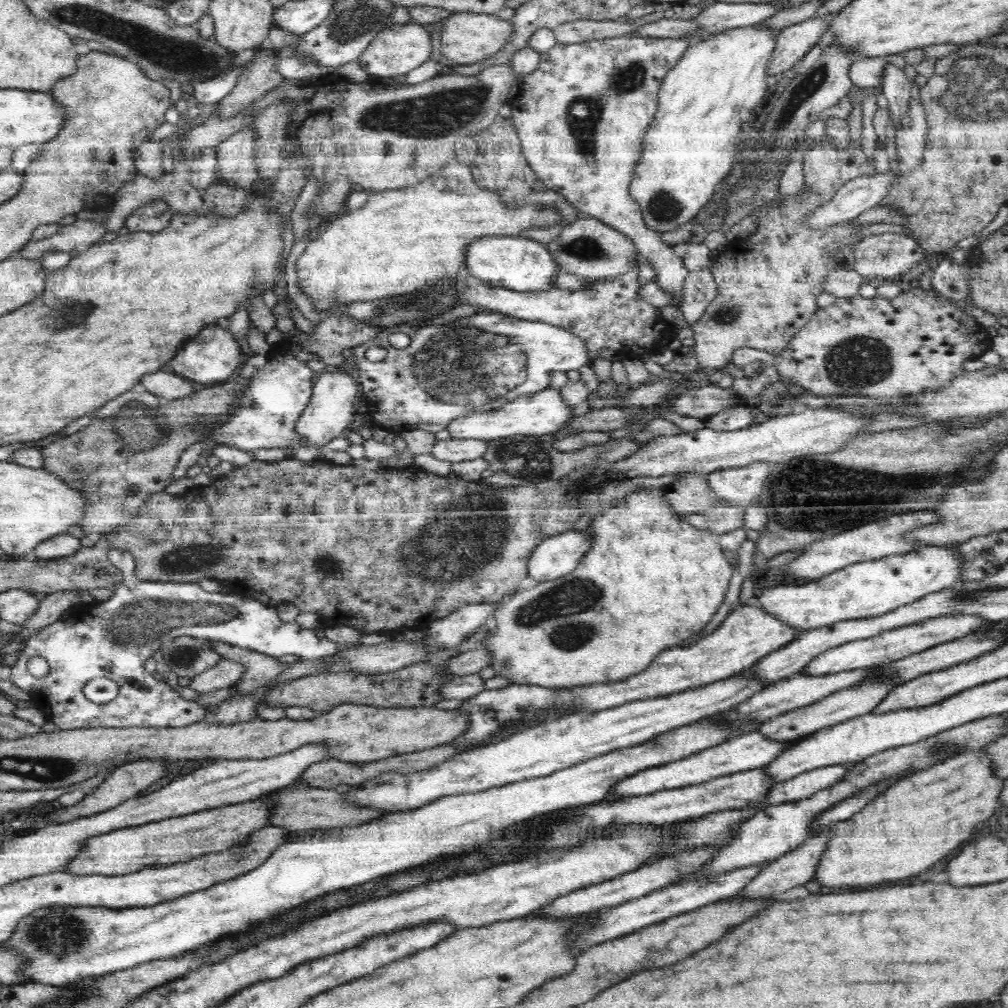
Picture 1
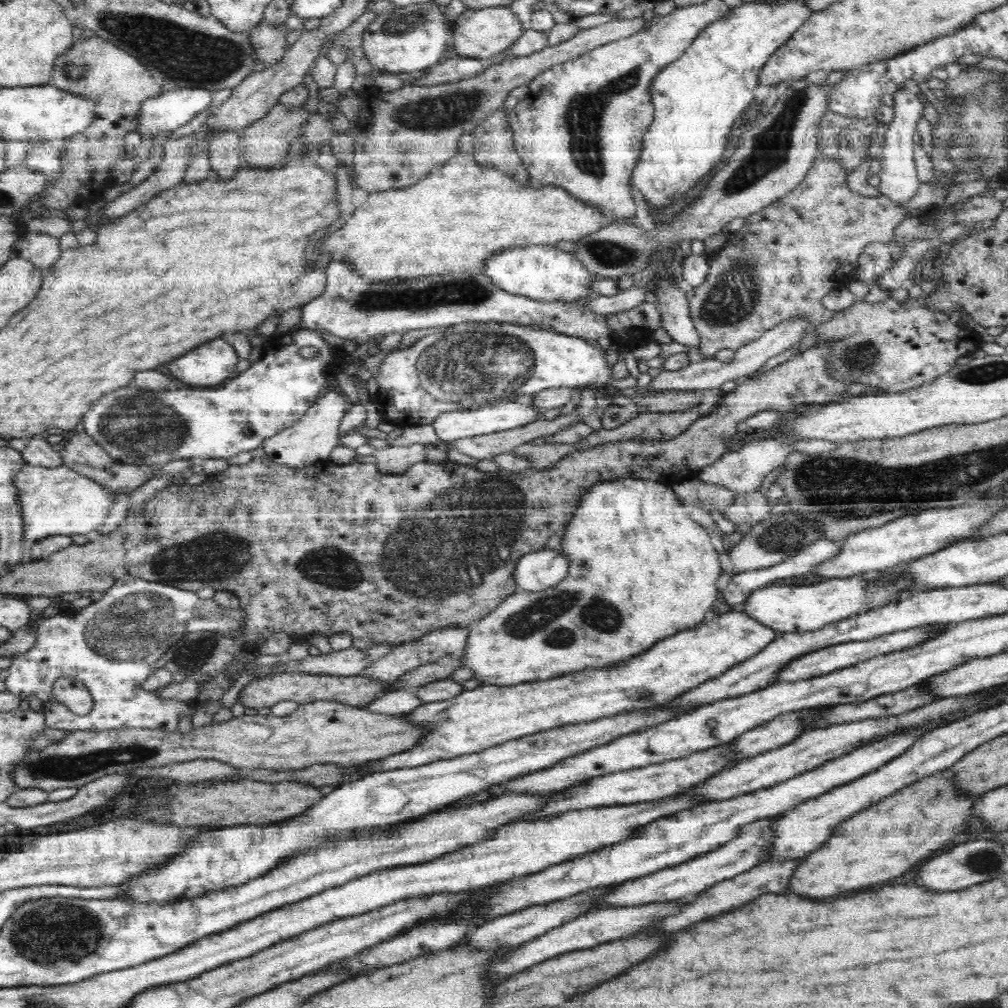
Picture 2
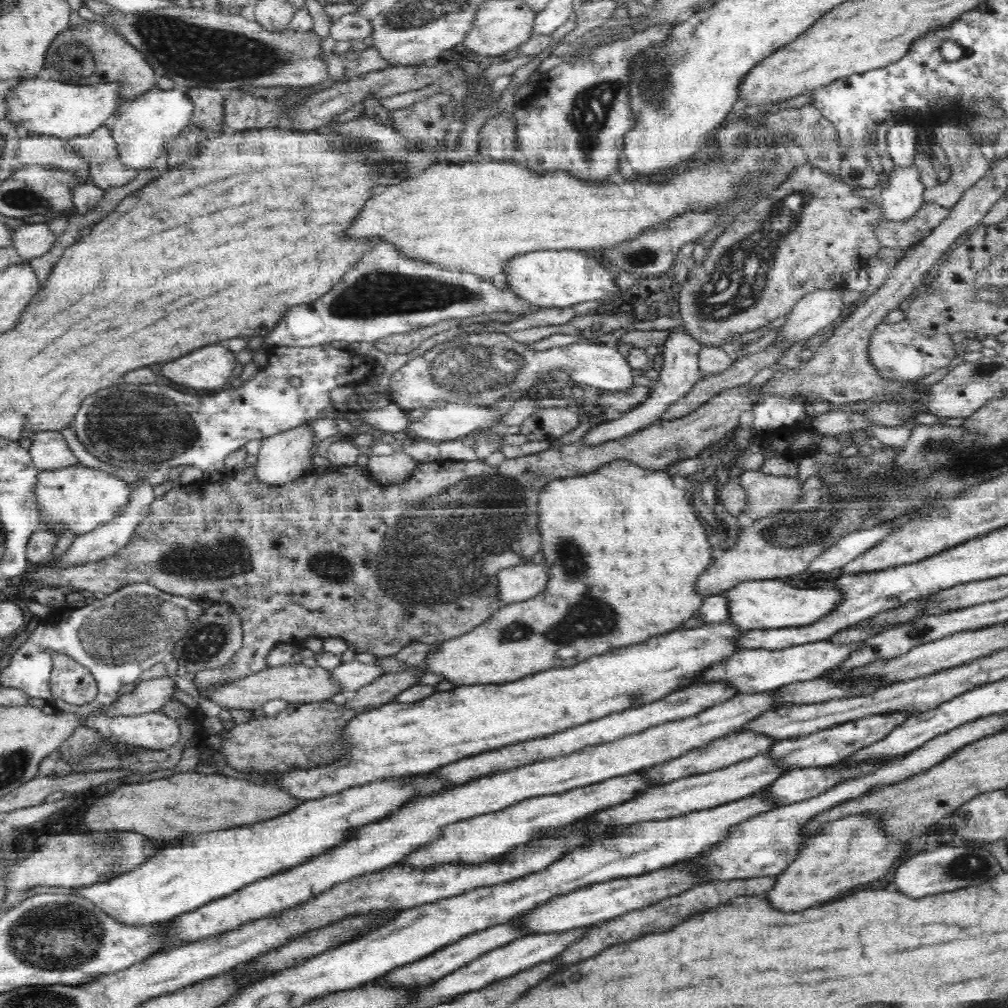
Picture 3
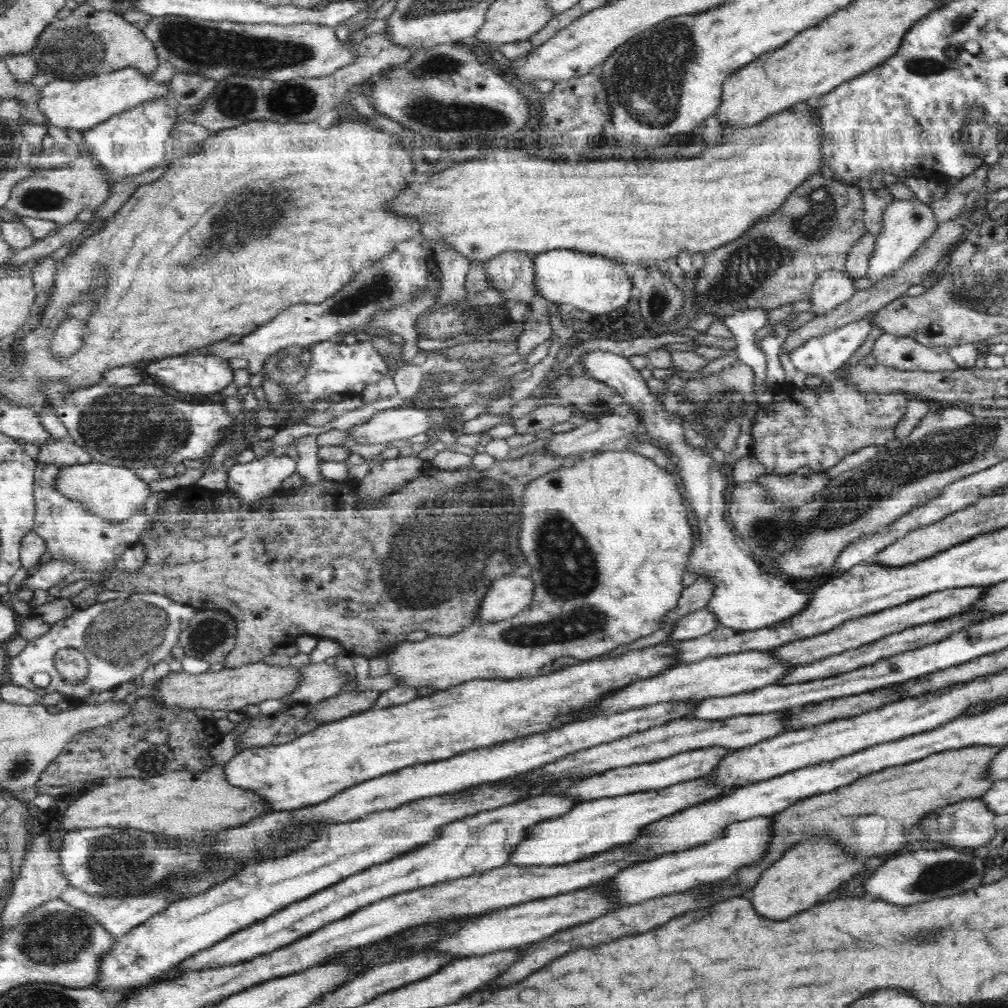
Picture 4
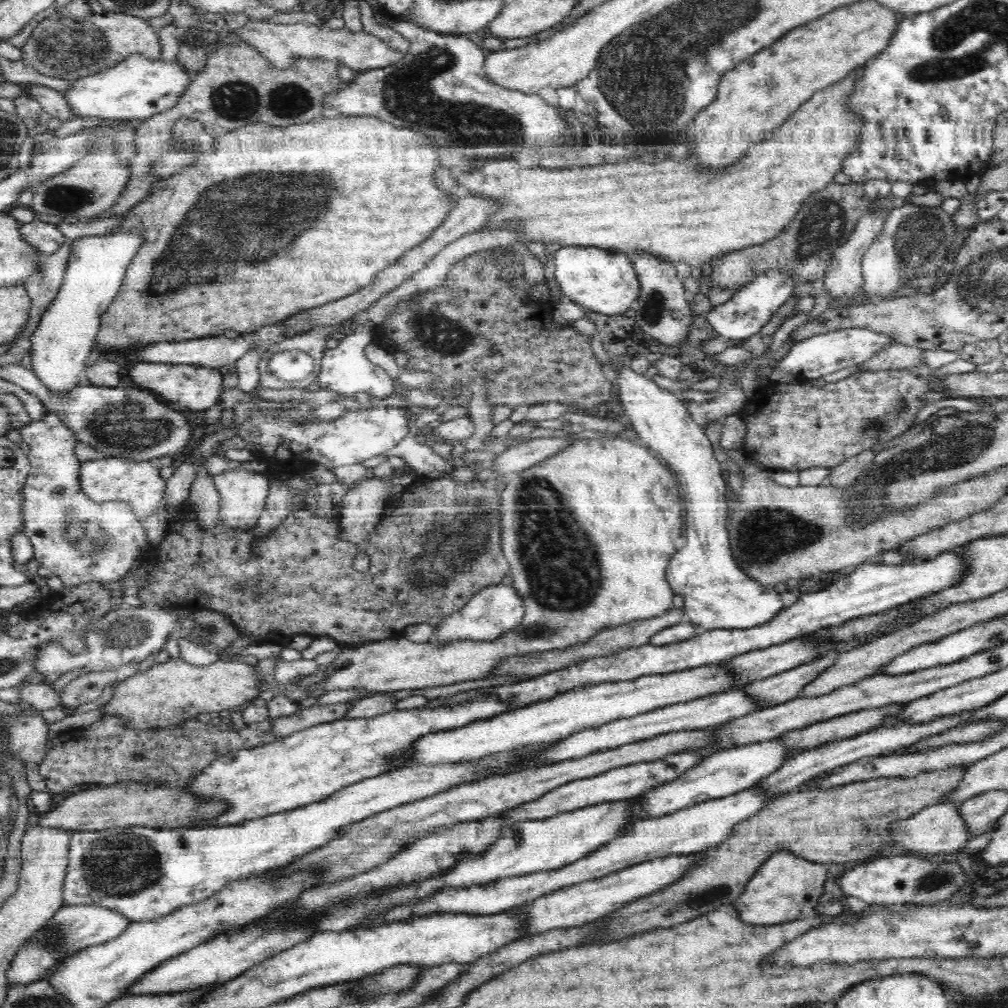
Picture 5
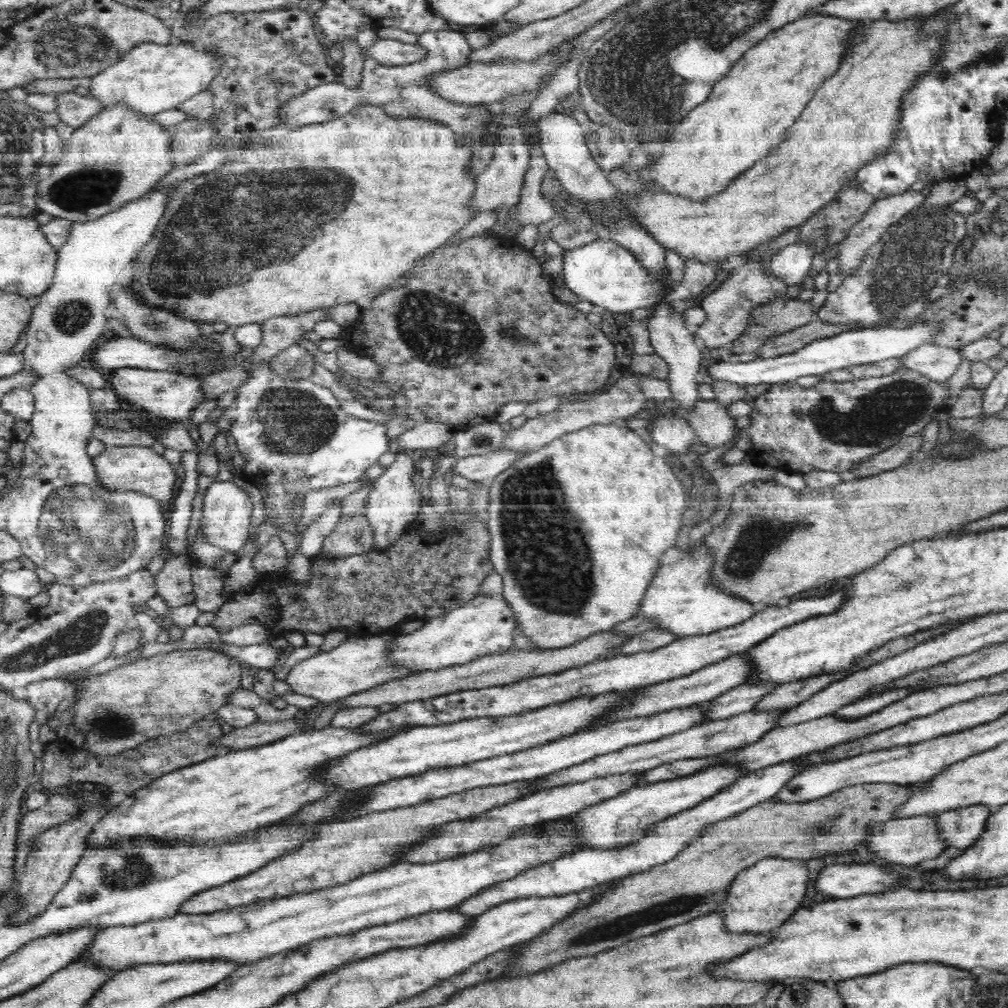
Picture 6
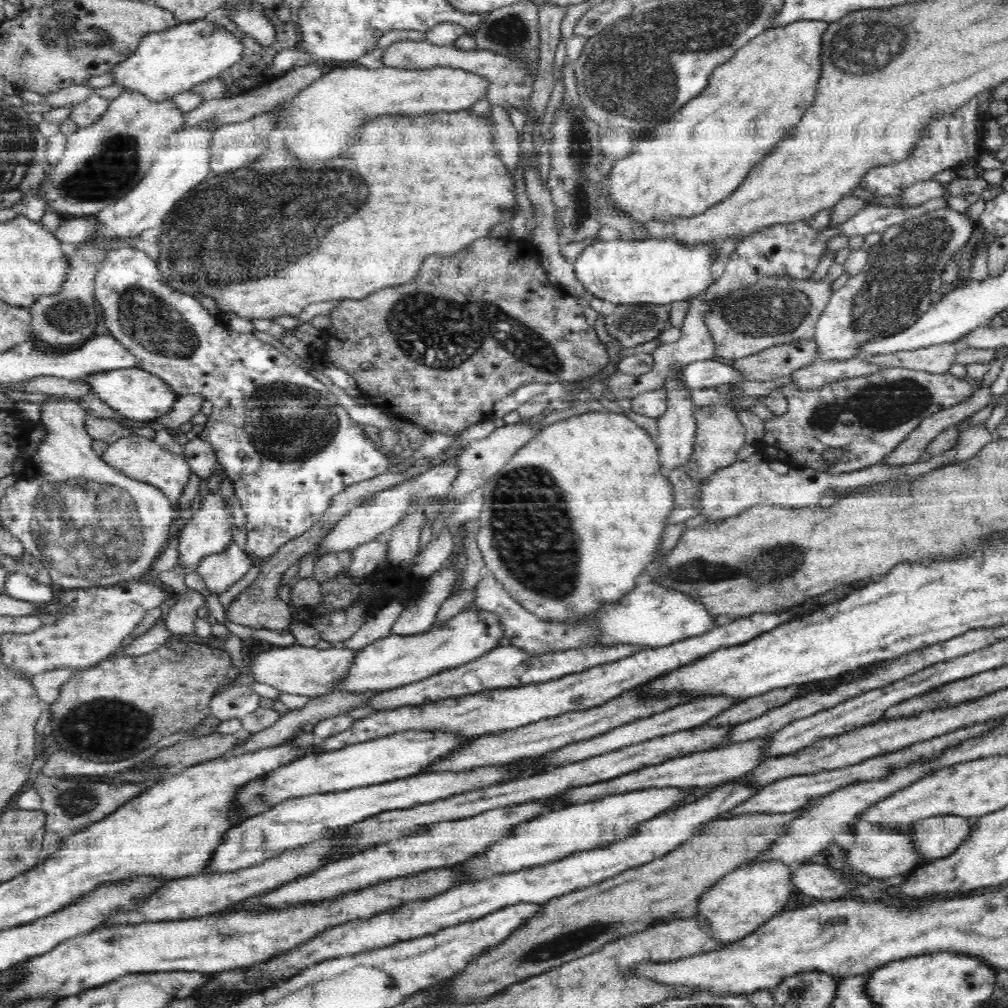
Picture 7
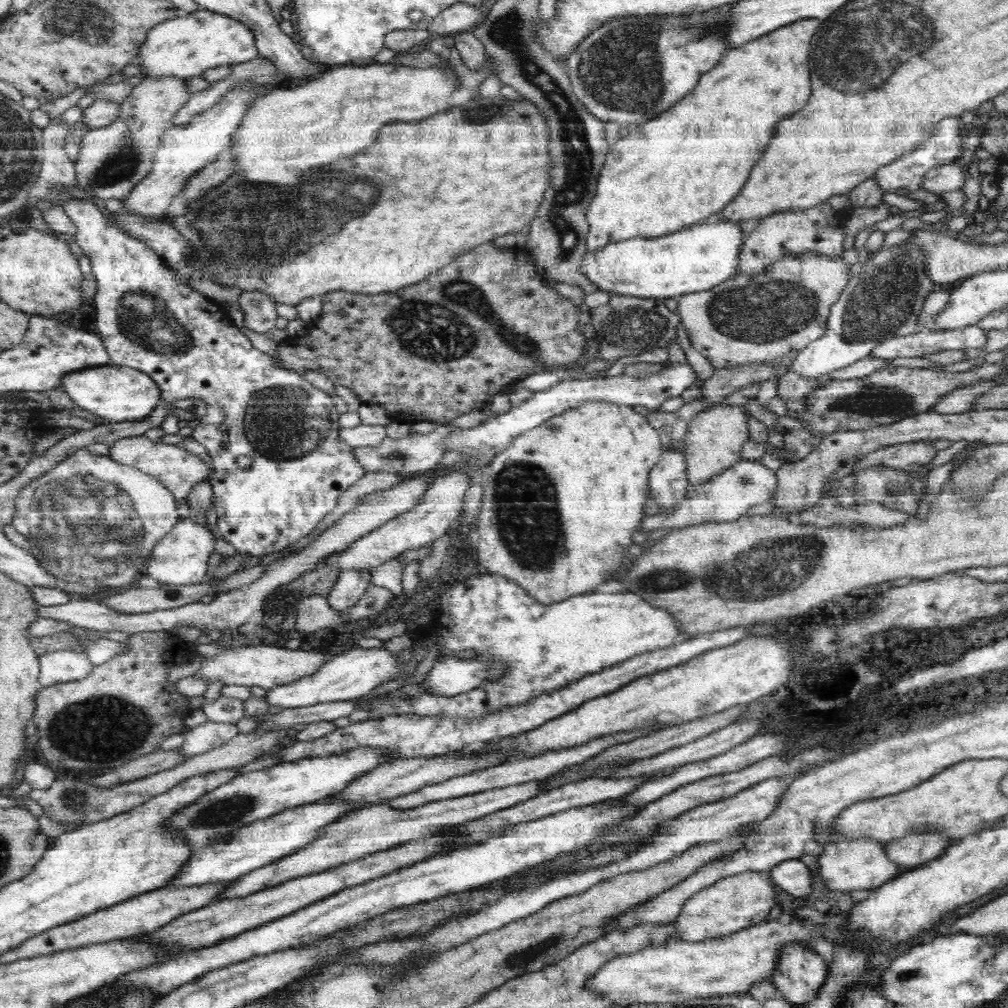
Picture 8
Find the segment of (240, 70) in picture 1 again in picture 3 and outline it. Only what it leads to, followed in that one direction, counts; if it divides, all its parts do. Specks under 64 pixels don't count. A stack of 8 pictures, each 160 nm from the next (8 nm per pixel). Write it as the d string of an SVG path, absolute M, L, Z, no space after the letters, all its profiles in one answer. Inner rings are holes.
M154 86L128 102L120 111L120 116L114 117L114 124L108 126L118 149L117 159L132 170L140 171L142 168L151 168L162 156L165 144L190 124L193 104L185 93L185 87L163 90Z

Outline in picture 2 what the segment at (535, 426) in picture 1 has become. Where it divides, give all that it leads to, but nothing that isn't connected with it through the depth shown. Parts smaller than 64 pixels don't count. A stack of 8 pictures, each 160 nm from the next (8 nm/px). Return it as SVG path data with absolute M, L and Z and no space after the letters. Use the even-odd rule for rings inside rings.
M511 400L485 404L482 407L472 410L466 408L461 409L458 406L454 411L438 415L431 424L442 445L446 442L470 436L481 436L483 434L518 428L519 426L524 426L525 424L536 421L540 413L542 412L538 411L538 408L534 407L534 404L522 405Z

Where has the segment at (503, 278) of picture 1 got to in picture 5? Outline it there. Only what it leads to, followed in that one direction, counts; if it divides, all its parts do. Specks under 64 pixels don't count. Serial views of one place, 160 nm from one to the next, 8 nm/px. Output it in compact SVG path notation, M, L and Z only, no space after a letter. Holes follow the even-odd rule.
M564 245L553 254L555 280L564 297L590 311L608 316L626 313L638 299L640 283L631 256L622 251L598 249L593 246Z

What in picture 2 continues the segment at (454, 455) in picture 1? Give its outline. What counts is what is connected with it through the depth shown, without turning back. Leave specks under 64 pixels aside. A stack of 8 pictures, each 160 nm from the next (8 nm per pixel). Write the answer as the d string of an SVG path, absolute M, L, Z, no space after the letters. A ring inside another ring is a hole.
M576 412L567 415L559 415L553 420L534 421L518 428L505 431L483 434L481 436L470 436L441 446L445 449L458 449L466 455L480 459L492 459L493 456L509 453L510 450L520 446L525 447L534 438L551 435L561 431L564 427L582 421Z

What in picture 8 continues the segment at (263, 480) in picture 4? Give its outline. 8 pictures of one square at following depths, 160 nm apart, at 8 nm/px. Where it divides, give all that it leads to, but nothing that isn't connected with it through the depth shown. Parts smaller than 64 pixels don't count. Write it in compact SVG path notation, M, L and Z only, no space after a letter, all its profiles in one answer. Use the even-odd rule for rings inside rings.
M179 519L174 528L154 545L153 554L145 564L145 574L155 578L160 583L172 585L195 585L203 582L209 556L215 550L214 538L206 526L192 524L192 519Z

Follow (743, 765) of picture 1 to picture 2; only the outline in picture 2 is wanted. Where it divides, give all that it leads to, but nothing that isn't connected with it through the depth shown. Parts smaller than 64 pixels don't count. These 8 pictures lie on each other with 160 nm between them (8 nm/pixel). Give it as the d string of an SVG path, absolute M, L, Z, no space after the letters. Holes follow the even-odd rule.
M732 742L714 746L713 748L694 752L664 762L657 762L630 770L610 773L590 781L590 786L582 785L582 790L574 790L574 794L566 794L566 798L554 798L546 810L538 810L538 814L530 814L530 819L544 819L552 815L560 815L566 811L583 810L587 807L615 806L623 803L648 802L682 793L702 781L716 776L721 770L736 765L740 758L733 754Z

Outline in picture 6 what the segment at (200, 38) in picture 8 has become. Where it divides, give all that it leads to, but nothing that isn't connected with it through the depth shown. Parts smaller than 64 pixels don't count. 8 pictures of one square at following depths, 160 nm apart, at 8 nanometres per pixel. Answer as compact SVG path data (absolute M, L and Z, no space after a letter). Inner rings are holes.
M172 41L167 45L145 42L130 49L112 66L87 79L86 84L89 86L89 96L100 101L104 108L126 105L131 112L152 116L177 108L181 102L206 88L218 74L220 66L222 57L202 52L196 42Z

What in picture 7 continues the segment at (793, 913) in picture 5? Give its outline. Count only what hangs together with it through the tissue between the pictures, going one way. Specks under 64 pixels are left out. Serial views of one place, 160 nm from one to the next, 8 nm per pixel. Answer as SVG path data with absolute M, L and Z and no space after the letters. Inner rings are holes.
M777 859L748 864L746 867L739 866L737 870L722 877L712 888L705 890L700 896L700 908L696 915L703 916L709 922L712 938L724 944L738 941L749 936L782 910L790 896L790 874L794 876L788 864L778 862Z

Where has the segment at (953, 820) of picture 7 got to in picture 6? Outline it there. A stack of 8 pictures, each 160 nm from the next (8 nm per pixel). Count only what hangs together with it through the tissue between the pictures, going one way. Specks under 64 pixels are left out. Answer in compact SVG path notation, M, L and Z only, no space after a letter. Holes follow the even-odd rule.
M982 806L963 807L960 809L937 813L938 835L948 843L950 848L967 849L985 832L993 808Z

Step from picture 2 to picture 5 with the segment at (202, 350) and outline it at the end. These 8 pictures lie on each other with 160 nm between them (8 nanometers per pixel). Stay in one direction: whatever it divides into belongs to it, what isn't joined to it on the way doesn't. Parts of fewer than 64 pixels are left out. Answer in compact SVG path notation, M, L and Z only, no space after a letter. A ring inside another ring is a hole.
M185 363L136 364L129 373L130 380L140 389L148 390L163 401L176 406L174 410L198 414L220 401L224 376L216 369Z

